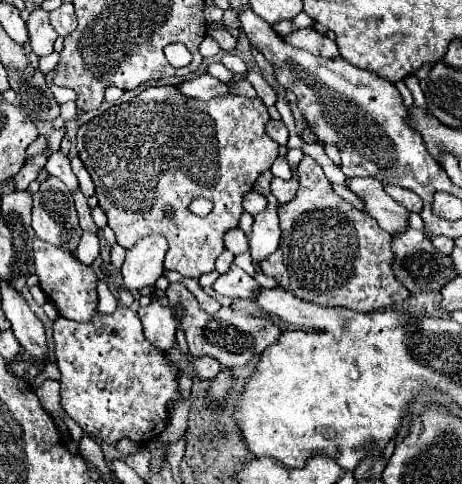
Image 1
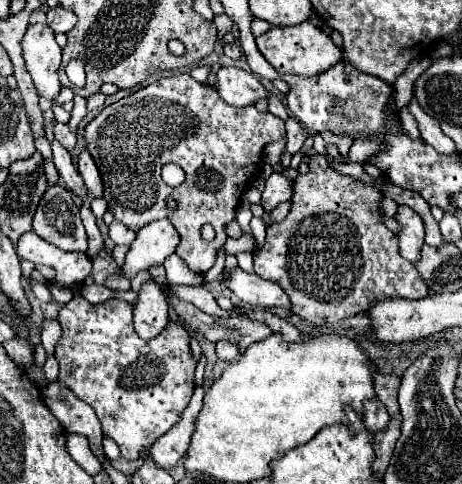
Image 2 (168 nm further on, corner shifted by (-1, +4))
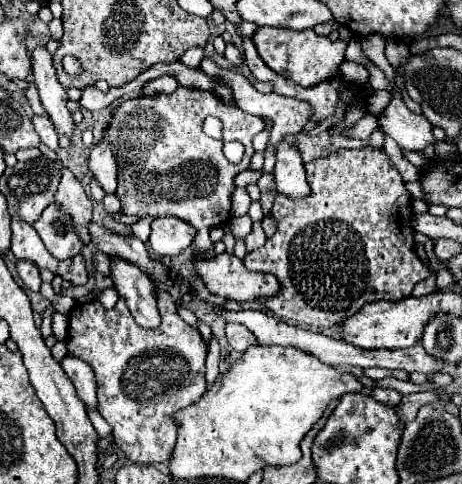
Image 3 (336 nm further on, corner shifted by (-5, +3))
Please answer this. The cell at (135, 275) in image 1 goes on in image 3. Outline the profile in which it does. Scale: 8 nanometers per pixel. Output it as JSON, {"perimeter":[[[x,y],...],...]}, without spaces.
{"perimeter":[[[158,217],[152,221],[152,233],[148,245],[156,257],[172,257],[188,249],[194,235],[196,235],[194,227],[190,227],[182,219]]]}

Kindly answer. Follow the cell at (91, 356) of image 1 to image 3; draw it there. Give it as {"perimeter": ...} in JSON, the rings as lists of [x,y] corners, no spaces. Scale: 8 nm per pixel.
{"perimeter":[[[158,291],[158,305],[162,315],[158,329],[142,329],[132,319],[124,299],[118,299],[112,309],[88,301],[68,313],[68,355],[92,367],[98,387],[98,411],[110,423],[114,443],[132,463],[140,465],[170,459],[178,437],[174,415],[196,403],[206,391],[206,343],[198,329],[180,319],[168,291]]]}

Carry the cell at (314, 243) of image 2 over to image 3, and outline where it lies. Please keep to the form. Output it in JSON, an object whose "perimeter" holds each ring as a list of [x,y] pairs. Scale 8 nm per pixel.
{"perimeter":[[[364,147],[330,153],[306,163],[306,179],[310,195],[306,199],[293,200],[278,194],[270,212],[278,223],[278,231],[266,239],[260,249],[250,251],[244,257],[244,265],[250,271],[272,273],[282,285],[282,291],[276,297],[264,301],[270,311],[298,325],[312,325],[320,329],[332,327],[334,323],[342,323],[352,317],[364,303],[408,297],[418,281],[426,281],[432,275],[430,267],[420,263],[414,253],[412,197],[406,187],[402,187],[402,179],[390,165],[384,151]]]}

